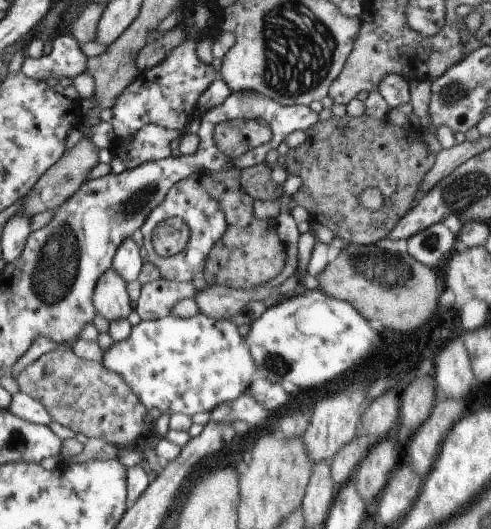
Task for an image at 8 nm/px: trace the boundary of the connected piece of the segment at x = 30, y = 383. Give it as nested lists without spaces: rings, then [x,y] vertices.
[[[71,344],[41,355],[20,372],[16,381],[19,390],[30,394],[45,405],[53,421],[60,422],[87,438],[102,438],[112,445],[133,447],[135,442],[145,438],[150,431],[145,425],[145,414],[149,410],[128,380],[120,372],[109,370],[101,361],[89,360],[78,355]]]

